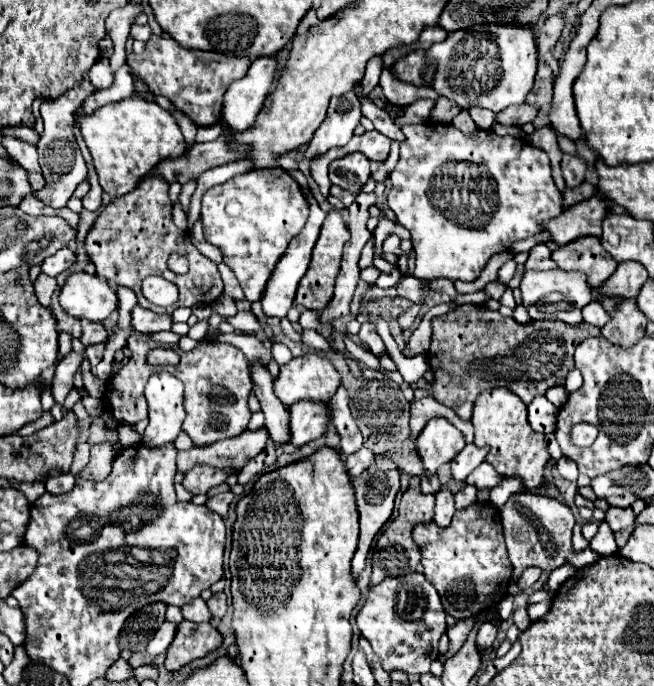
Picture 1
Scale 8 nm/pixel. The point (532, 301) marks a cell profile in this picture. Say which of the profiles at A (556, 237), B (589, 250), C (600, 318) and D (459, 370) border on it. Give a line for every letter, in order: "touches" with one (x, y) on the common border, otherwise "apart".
A: apart
B: touches (579, 271)
C: touches (582, 310)
D: touches (567, 322)

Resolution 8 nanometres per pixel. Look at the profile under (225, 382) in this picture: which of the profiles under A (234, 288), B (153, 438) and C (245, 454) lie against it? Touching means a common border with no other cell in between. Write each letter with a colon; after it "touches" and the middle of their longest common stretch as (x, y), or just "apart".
A: apart
B: touches (182, 394)
C: touches (220, 439)

